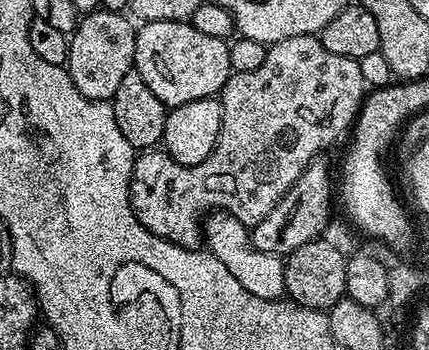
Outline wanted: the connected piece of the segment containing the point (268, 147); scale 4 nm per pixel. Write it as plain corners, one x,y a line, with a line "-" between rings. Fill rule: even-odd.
301,35
300,37
288,37
279,43
269,44
266,48
264,61
256,69
252,69
250,73
235,71
231,74
228,82
222,86
220,92
222,104
220,133
216,137
216,145
212,149
212,153
208,153
208,157
204,157
204,161
200,161
200,165
192,165
191,167
180,165
165,149
146,149
135,158
130,177
130,204
134,210
134,215
140,221
140,225
144,225
144,229
148,229
156,237
164,237
176,245
191,249
198,249
203,246
204,216
215,209
230,212
240,222
246,224
247,228
252,229
264,217
268,217
268,213
272,213
272,209
280,201
280,197
294,184
296,177
300,177
300,173
304,171
307,165
315,162
321,156
318,154
325,147
336,142
342,134
345,136
353,128
354,121
358,117
358,110
362,108
362,100
366,98
367,94
368,88
364,76
360,74
358,60
352,57
340,57
337,53
328,53
328,49
324,49
321,38
314,35

